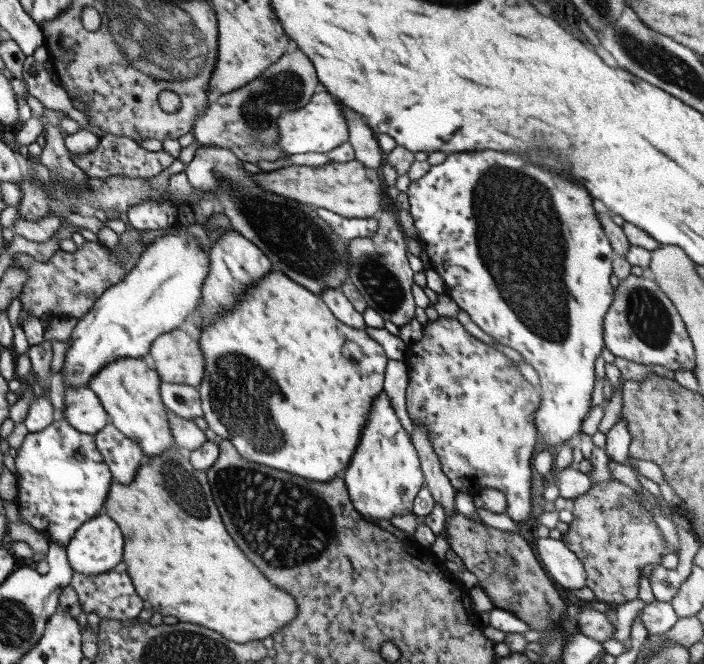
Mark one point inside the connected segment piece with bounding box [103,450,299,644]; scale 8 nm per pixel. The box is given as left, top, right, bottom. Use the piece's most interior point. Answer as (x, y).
(180, 559)

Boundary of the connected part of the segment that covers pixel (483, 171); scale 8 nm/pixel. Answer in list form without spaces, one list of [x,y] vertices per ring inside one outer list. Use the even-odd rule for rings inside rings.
[[[493,150],[447,154],[447,158],[441,164],[431,166],[427,174],[423,174],[419,180],[415,180],[407,186],[407,200],[409,200],[409,214],[413,218],[417,232],[419,232],[417,240],[429,258],[429,268],[433,272],[437,272],[447,286],[445,296],[449,296],[461,310],[465,310],[469,314],[471,322],[479,330],[483,330],[487,336],[497,340],[497,344],[517,350],[525,358],[525,364],[531,364],[535,368],[535,372],[539,374],[541,402],[535,412],[535,426],[539,432],[539,440],[543,440],[543,444],[549,444],[547,448],[555,450],[559,444],[563,444],[575,432],[581,430],[583,418],[589,412],[589,394],[591,394],[591,388],[595,382],[595,360],[601,356],[601,352],[605,348],[603,318],[613,302],[613,288],[609,286],[609,276],[613,274],[611,262],[613,262],[615,254],[613,254],[611,244],[599,226],[599,220],[593,214],[597,204],[587,196],[587,192],[581,186],[573,184],[569,178],[557,178],[553,172],[539,170],[537,166],[531,166],[529,162],[521,160],[515,154],[503,154],[503,152],[493,152]]]

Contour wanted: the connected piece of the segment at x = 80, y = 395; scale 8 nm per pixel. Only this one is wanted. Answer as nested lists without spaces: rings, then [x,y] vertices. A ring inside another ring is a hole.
[[[89,388],[67,390],[63,394],[63,404],[65,404],[67,424],[71,424],[71,428],[75,428],[77,432],[95,436],[109,424],[109,416],[103,404]]]

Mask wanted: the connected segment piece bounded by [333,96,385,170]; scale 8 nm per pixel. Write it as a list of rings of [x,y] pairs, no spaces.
[[[333,96],[333,100],[339,104],[341,108],[341,114],[345,118],[345,124],[347,124],[347,142],[353,146],[355,150],[355,160],[361,162],[363,166],[371,168],[371,170],[383,170],[383,152],[379,150],[377,146],[377,140],[375,140],[375,134],[373,130],[365,124],[363,116],[359,116],[355,110],[351,110],[349,106],[341,104],[341,100],[337,100]]]

